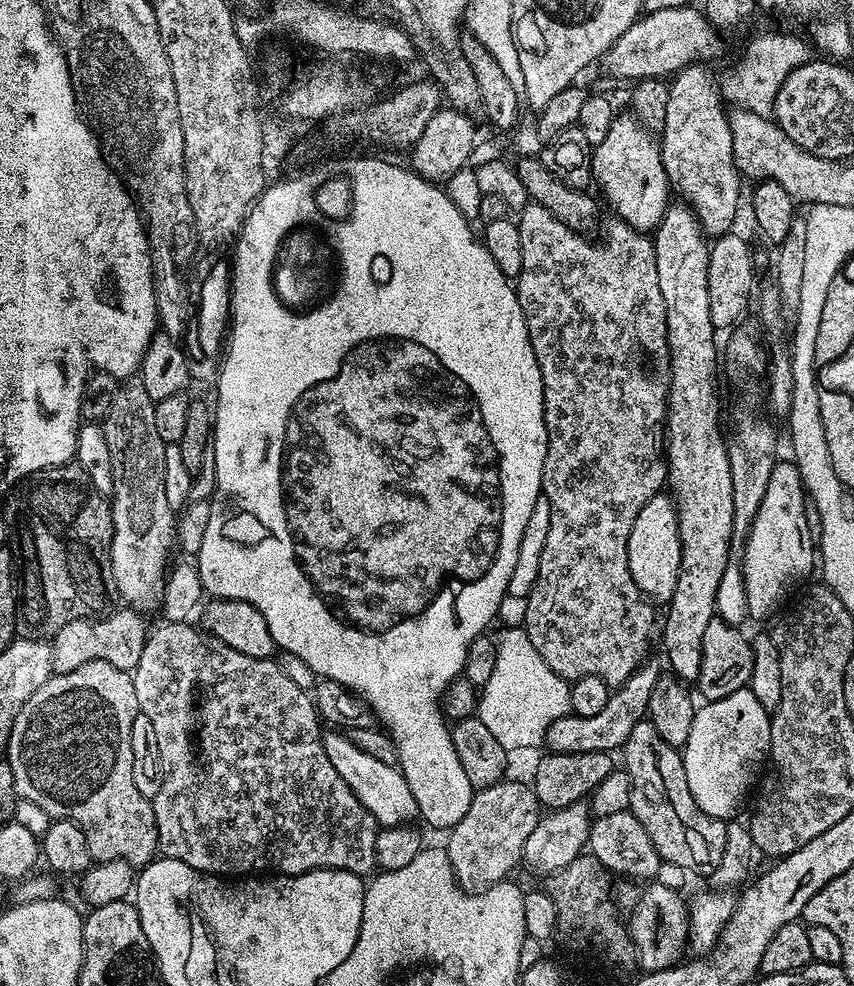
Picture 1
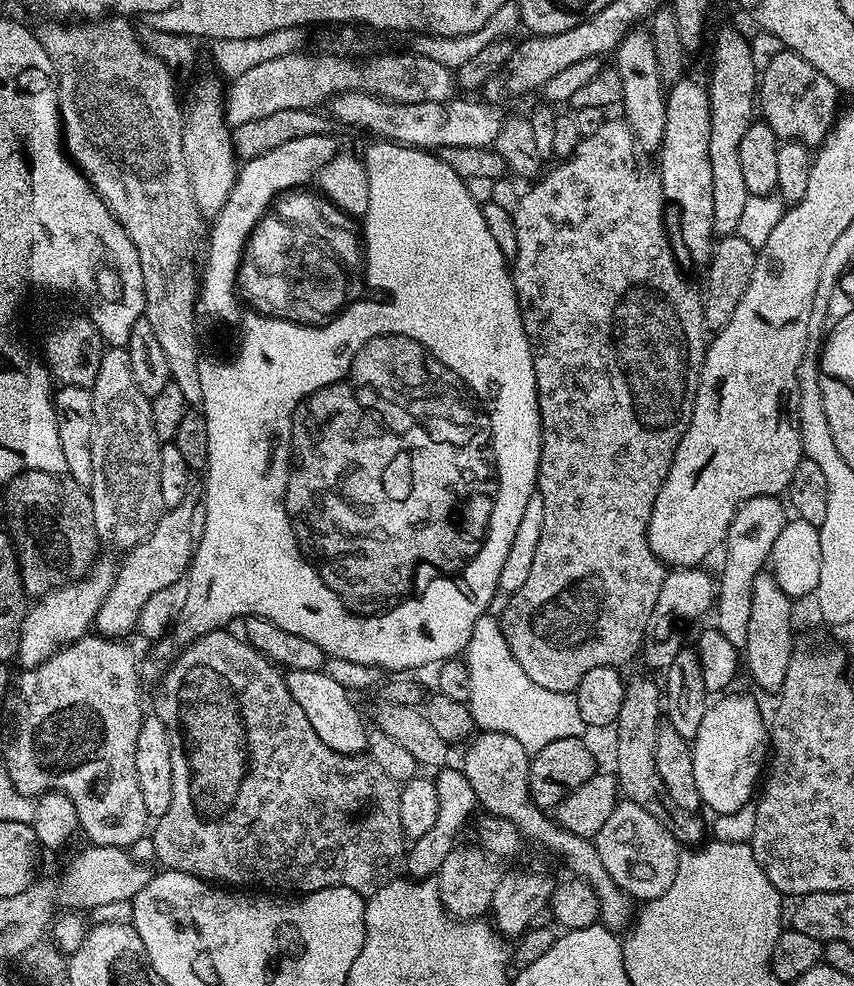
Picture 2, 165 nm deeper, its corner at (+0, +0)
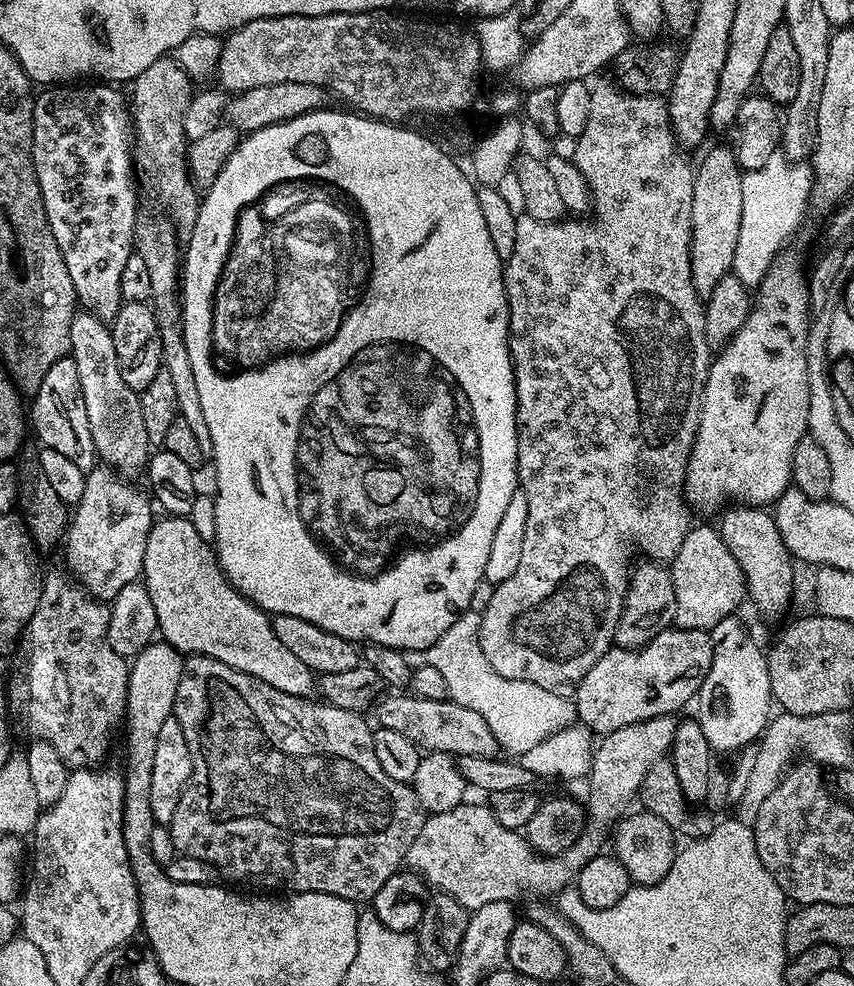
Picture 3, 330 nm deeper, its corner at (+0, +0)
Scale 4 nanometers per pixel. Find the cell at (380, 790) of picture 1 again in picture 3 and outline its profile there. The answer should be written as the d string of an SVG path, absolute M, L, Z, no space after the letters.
M165 515L164 520L157 519L146 538L146 558L142 583L154 602L154 614L158 614L158 632L163 643L174 646L188 656L209 656L218 662L226 662L242 674L250 674L282 694L311 697L318 688L318 676L306 666L274 634L272 616L263 612L259 606L242 595L226 578L220 568L220 559L216 557L215 547L194 530L191 519L183 516Z

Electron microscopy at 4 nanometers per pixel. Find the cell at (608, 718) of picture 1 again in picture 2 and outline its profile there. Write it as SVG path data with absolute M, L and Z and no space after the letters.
M703 567L674 568L665 575L662 582L662 590L658 593L658 602L654 602L654 614L650 614L647 639L652 639L652 649L648 652L648 660L652 664L667 665L680 653L682 641L680 641L680 627L691 620L700 620L704 615L713 611L718 584L708 572L703 572Z

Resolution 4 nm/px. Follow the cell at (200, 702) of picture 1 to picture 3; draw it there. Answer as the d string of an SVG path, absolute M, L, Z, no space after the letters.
M188 656L185 659L182 682L178 682L174 715L182 726L182 732L186 734L186 744L190 746L192 777L184 788L178 810L174 810L170 825L172 844L181 856L213 864L221 877L253 880L254 883L261 884L264 887L261 889L264 890L279 890L284 894L321 892L353 902L368 902L378 894L378 890L382 890L382 886L386 886L386 882L390 882L395 872L401 871L408 858L410 842L418 838L418 830L422 830L426 816L411 787L402 782L394 782L394 778L390 778L390 774L382 770L378 757L374 755L373 729L368 728L365 717L359 712L342 710L327 702L315 704L314 701L312 698L282 694L282 690L274 690L274 686L250 674L242 674L242 670L234 670L226 666L226 662L218 662L209 656Z

